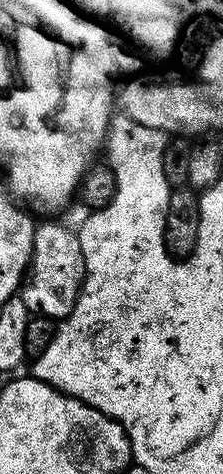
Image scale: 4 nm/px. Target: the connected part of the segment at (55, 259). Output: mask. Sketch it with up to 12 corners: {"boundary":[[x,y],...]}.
{"boundary":[[35,228],[21,290],[33,316],[66,320],[87,272],[79,235]]}

